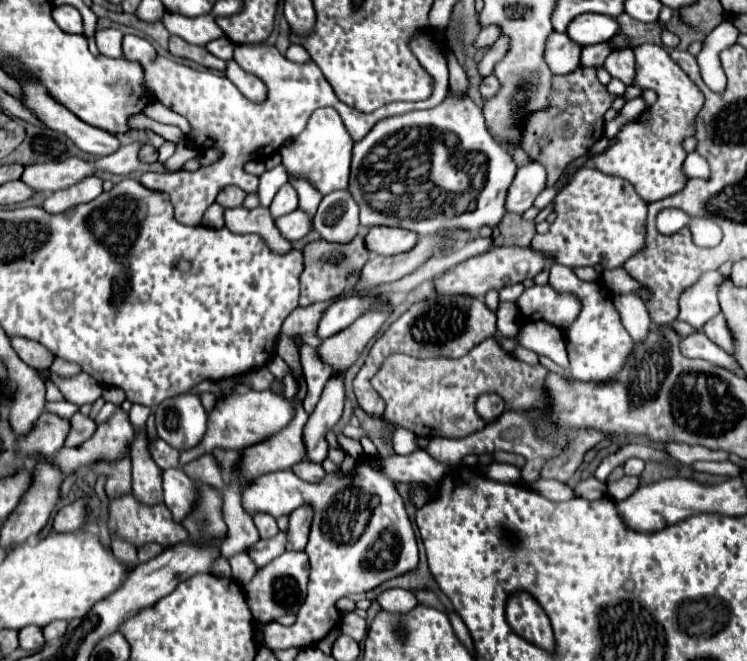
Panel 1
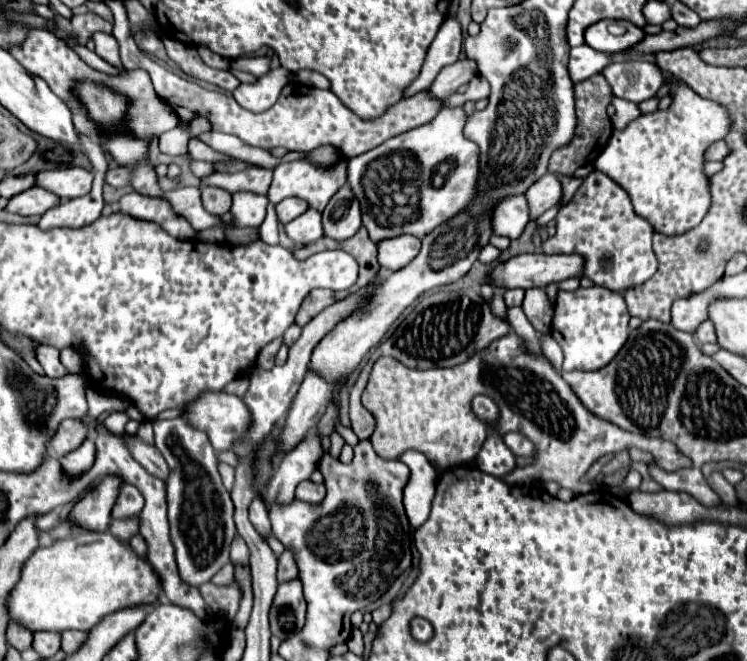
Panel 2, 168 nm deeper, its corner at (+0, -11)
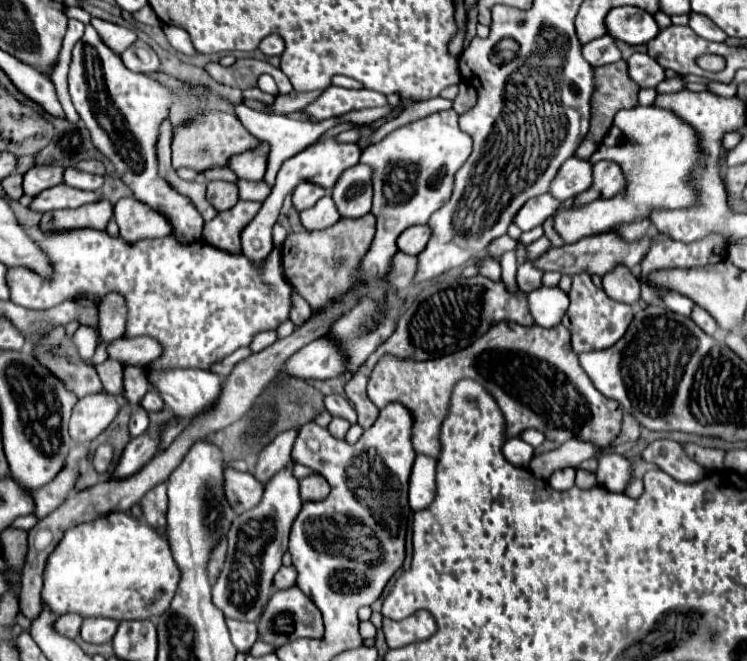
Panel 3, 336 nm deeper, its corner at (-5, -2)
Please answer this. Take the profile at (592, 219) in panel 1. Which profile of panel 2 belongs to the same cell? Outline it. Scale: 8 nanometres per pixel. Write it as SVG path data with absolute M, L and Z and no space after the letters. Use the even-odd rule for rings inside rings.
M591 171L581 187L575 191L573 199L559 209L557 213L557 233L553 239L543 241L543 253L579 253L585 257L585 275L599 287L605 287L615 293L625 293L629 287L645 283L655 271L657 271L657 259L651 249L651 237L653 237L653 227L649 221L639 217L633 211L629 195L615 183L611 181L605 173L601 171Z

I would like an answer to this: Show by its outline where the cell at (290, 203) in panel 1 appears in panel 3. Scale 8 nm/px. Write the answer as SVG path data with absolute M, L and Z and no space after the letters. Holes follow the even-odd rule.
M302 182L294 192L292 192L292 204L298 212L314 206L322 196L326 196L326 190L320 190L320 186L314 186L310 182Z

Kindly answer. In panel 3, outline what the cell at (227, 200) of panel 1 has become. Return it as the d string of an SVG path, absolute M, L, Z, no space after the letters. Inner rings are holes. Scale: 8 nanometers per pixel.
M210 182L208 184L208 192L206 192L206 198L210 200L210 204L222 212L222 210L228 210L232 208L236 202L238 202L238 188L236 184L232 182Z

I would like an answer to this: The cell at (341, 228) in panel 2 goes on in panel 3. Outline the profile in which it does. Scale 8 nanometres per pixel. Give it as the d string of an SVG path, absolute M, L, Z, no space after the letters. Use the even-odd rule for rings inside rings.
M352 166L338 178L338 186L330 192L342 218L362 218L370 212L372 206L372 186L370 186L370 168Z

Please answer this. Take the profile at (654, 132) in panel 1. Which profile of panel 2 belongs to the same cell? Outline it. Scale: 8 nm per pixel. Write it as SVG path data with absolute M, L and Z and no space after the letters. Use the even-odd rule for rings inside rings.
M677 85L669 109L655 111L651 115L639 115L625 129L613 131L605 151L595 161L595 169L609 175L615 183L619 183L629 193L635 213L647 219L655 231L669 237L683 235L685 231L697 227L711 207L709 177L703 171L705 151L711 143L725 139L729 127L731 127L731 117L725 107L721 107L715 101L703 99L687 85Z

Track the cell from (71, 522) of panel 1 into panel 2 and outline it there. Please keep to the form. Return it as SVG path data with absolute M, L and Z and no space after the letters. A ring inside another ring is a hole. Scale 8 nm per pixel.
M105 475L75 503L69 517L89 531L107 531L111 523L111 509L123 483L125 481L117 475Z

